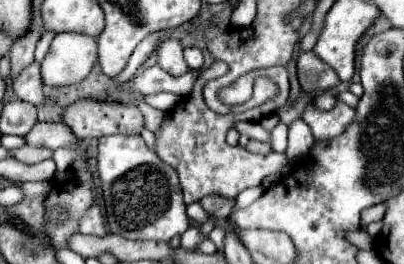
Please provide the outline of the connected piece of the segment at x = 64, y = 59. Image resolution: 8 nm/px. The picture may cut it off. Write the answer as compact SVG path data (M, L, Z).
M63 32L51 42L41 62L41 76L47 86L77 84L91 72L97 60L97 40L85 34Z

